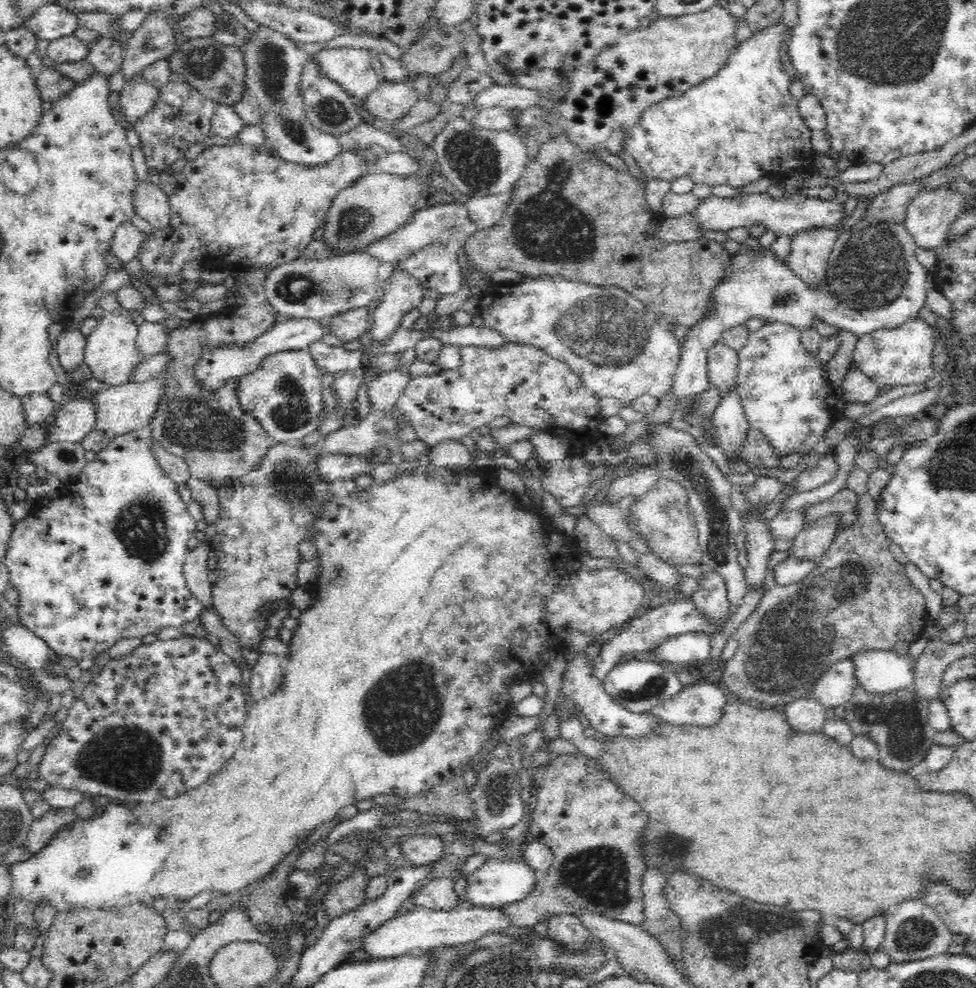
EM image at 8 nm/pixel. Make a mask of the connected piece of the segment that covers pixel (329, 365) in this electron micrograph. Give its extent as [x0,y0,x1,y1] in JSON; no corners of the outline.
[309,342,366,376]

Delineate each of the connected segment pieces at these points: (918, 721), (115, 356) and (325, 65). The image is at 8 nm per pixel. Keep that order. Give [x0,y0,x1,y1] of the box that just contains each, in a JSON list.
[[843,683,934,768],[85,292,146,386],[310,48,386,102]]

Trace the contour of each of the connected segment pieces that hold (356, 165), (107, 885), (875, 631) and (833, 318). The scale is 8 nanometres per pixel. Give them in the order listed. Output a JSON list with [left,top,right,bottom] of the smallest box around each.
[[136,143,370,278],[5,804,167,912],[721,442,927,705],[674,216,927,446]]

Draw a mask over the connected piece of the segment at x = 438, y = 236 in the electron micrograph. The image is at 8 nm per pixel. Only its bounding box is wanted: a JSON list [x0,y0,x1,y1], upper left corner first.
[358,199,476,267]

